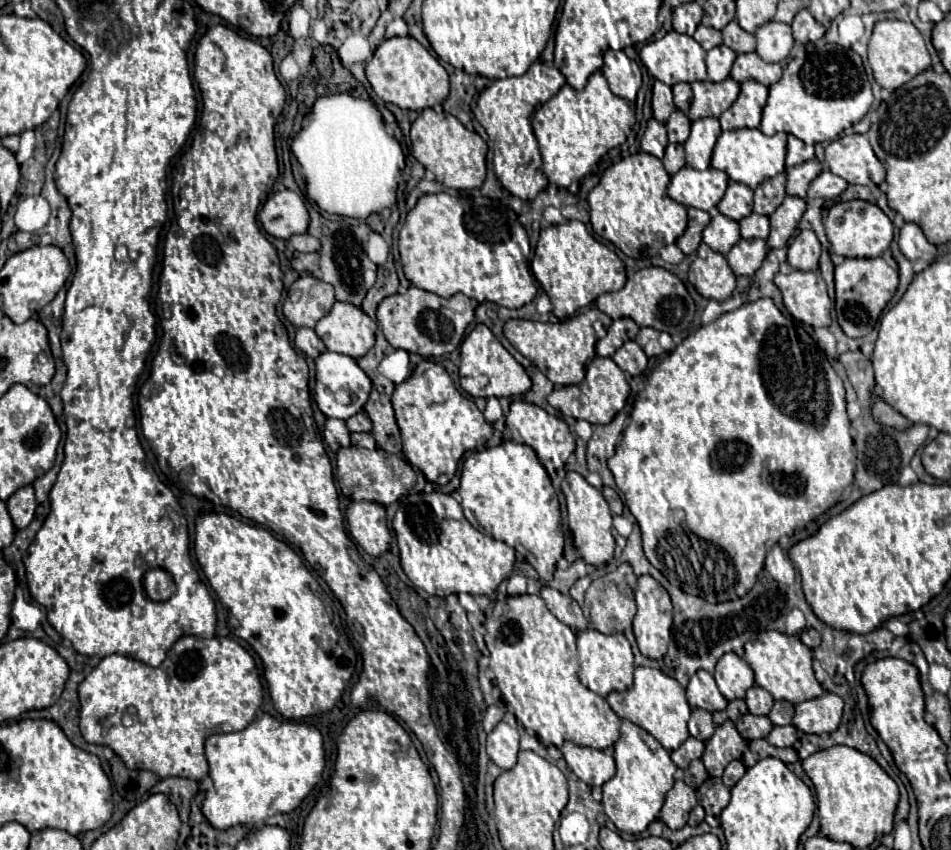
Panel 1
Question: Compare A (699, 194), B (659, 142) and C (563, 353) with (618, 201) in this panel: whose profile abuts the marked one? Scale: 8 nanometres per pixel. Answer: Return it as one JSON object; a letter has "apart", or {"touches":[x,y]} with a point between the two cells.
{"A":{"touches":[671,197]},"B":{"touches":[651,154]},"C":"apart"}

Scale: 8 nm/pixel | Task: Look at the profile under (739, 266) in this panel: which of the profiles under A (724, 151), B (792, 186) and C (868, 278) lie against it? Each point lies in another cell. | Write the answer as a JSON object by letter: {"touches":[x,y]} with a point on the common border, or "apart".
{"A":"apart","B":"apart","C":"apart"}

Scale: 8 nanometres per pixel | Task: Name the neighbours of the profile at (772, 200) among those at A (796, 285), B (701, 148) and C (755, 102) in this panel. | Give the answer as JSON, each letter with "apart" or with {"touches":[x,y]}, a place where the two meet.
{"A":"apart","B":"apart","C":"apart"}

